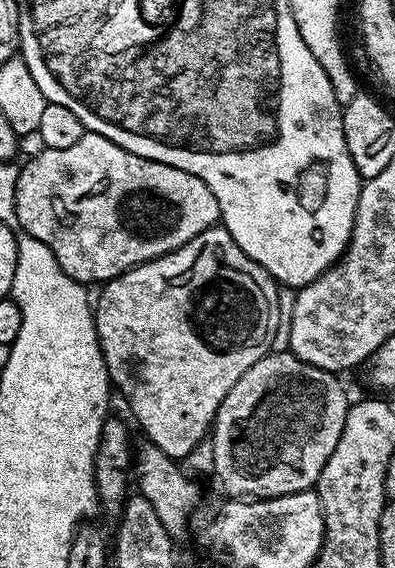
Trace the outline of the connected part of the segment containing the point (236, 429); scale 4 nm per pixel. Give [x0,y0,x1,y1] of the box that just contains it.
[210,352,350,500]

